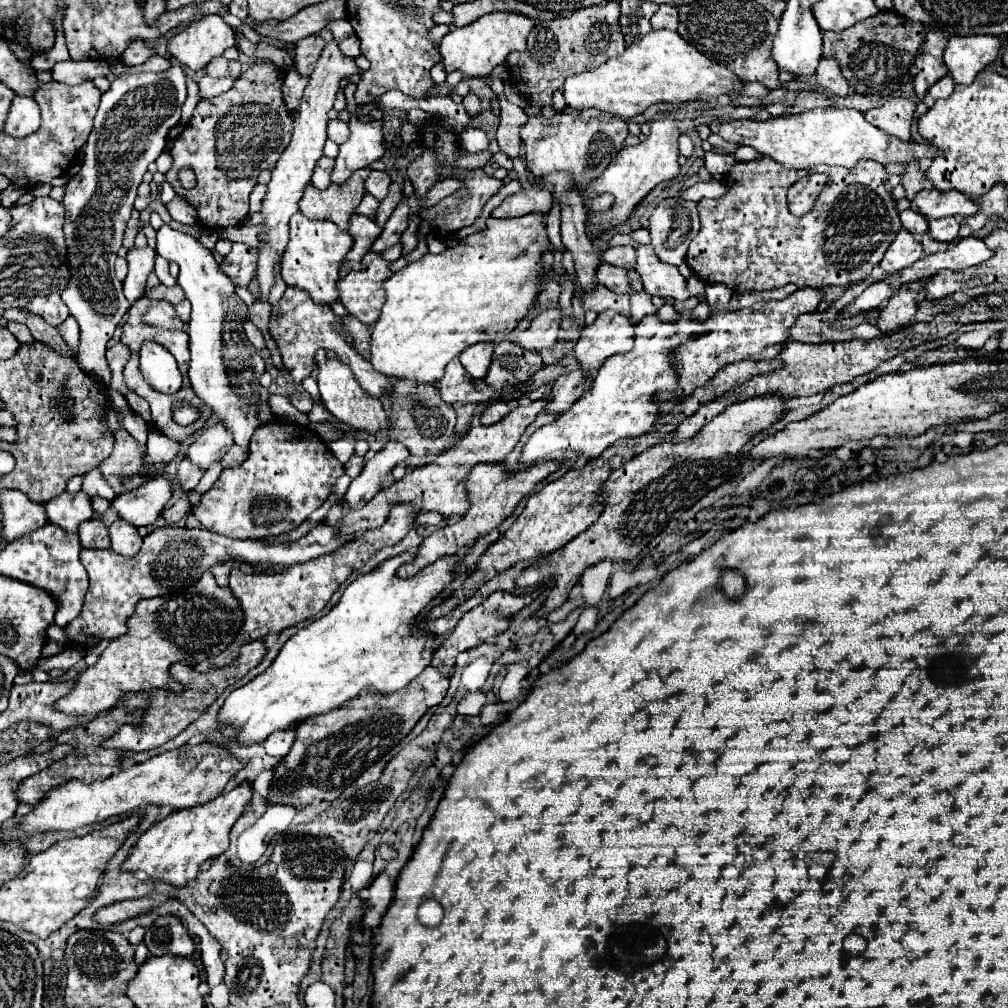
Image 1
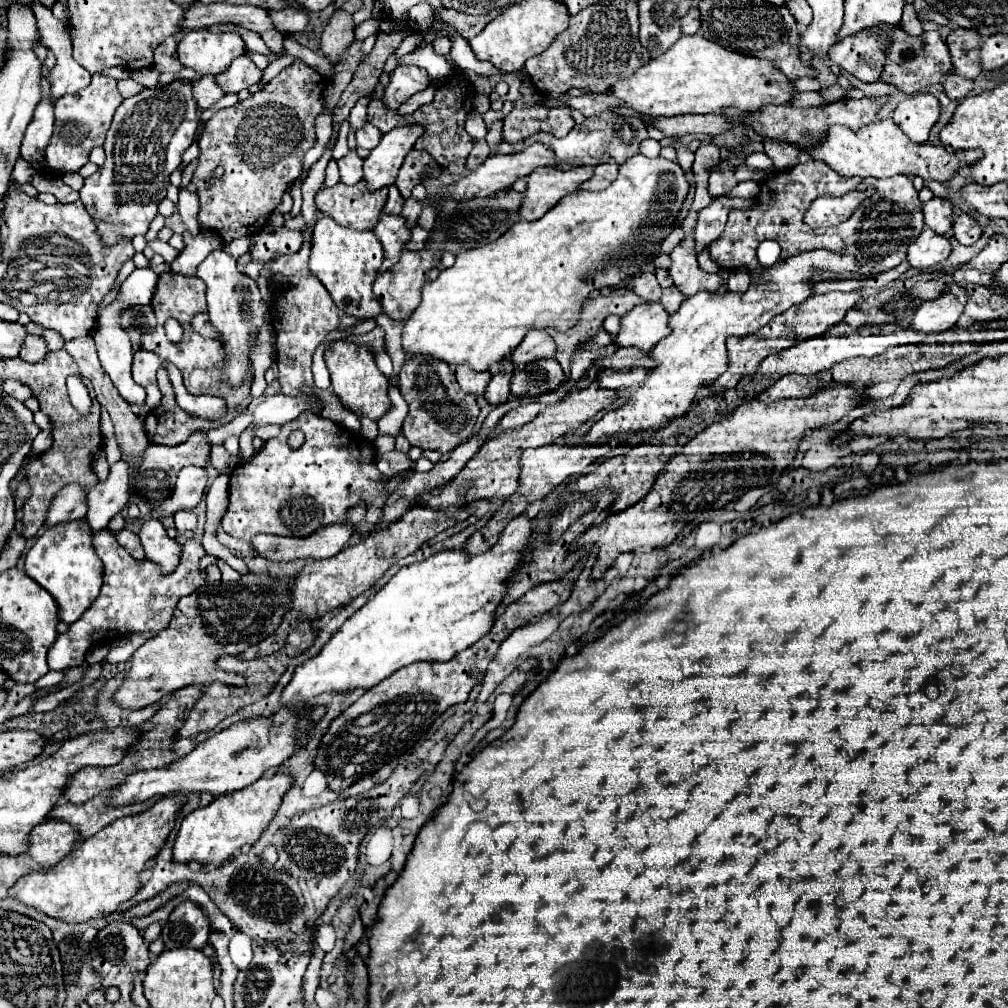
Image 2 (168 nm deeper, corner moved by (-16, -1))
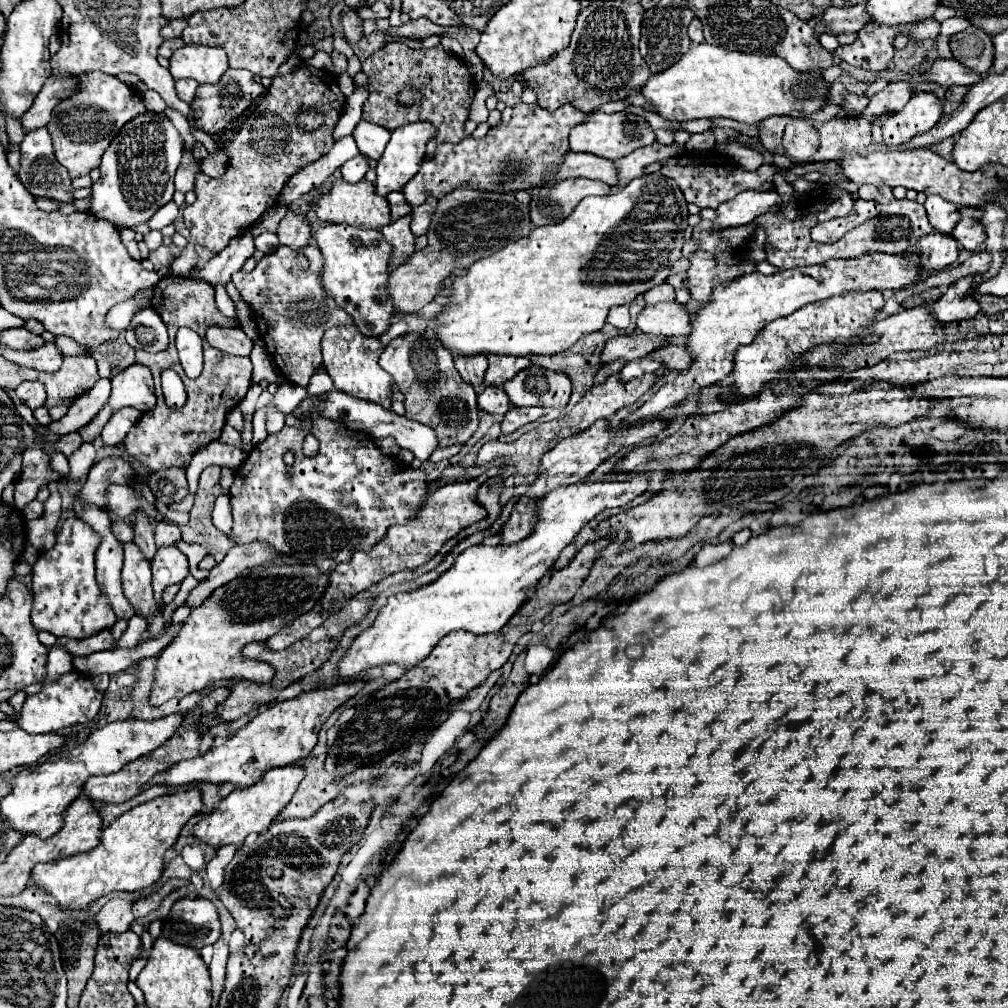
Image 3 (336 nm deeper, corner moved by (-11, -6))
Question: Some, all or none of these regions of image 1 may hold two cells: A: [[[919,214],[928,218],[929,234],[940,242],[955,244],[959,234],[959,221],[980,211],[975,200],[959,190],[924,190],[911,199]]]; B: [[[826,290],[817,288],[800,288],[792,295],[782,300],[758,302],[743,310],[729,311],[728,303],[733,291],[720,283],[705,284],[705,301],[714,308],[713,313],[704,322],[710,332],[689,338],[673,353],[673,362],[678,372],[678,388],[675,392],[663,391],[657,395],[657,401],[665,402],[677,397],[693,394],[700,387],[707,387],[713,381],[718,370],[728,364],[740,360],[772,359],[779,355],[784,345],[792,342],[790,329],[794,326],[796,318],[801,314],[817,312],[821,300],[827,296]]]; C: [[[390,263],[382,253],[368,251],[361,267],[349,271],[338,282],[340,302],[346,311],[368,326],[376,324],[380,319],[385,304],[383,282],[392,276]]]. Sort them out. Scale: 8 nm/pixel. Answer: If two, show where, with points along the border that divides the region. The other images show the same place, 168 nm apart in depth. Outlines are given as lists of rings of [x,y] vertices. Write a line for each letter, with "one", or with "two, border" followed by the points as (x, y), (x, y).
A: two, border (930, 220), (944, 216), (953, 216), (959, 220)
B: one
C: one

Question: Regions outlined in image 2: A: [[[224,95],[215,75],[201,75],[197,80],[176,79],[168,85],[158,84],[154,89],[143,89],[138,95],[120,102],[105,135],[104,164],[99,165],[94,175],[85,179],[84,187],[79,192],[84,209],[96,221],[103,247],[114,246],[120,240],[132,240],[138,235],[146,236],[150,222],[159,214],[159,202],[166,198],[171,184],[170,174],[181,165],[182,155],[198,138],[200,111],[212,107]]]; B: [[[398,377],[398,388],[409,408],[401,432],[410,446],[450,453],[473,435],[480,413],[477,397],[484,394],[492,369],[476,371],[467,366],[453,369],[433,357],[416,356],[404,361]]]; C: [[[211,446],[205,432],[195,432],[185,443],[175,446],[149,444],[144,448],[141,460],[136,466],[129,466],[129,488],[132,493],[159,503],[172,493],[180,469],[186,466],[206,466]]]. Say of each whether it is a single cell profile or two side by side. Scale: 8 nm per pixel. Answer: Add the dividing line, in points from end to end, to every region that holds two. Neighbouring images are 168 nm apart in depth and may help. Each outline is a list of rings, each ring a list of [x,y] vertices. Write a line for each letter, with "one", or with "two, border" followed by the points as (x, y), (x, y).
A: two, border (192, 80), (192, 94), (196, 106), (200, 110)
B: two, border (454, 369), (454, 376), (460, 388), (476, 398)
C: one

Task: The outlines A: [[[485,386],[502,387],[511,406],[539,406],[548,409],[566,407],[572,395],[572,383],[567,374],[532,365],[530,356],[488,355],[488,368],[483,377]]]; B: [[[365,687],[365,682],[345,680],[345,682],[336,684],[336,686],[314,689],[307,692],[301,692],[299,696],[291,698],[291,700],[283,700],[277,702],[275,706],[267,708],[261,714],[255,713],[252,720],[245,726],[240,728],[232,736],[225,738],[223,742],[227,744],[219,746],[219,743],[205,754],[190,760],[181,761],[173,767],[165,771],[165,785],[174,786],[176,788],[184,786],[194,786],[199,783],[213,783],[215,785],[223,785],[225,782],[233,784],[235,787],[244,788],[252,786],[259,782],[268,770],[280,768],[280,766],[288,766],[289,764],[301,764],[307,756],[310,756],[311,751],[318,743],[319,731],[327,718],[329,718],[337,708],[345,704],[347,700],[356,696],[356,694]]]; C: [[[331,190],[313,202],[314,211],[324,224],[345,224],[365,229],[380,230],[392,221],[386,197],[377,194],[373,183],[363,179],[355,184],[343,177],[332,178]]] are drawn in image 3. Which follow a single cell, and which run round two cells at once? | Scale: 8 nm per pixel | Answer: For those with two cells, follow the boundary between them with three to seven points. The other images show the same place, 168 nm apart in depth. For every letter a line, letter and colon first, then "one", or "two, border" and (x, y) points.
A: two, border (531, 365), (519, 371), (502, 387)
B: one
C: one

